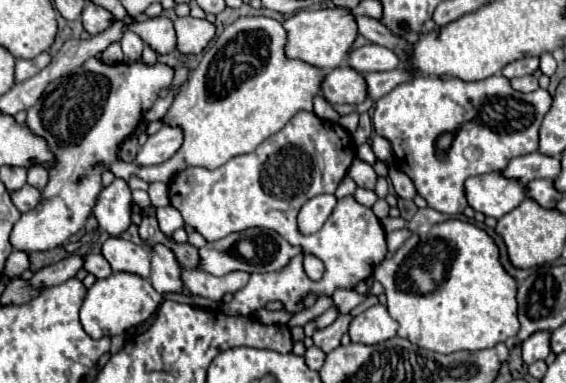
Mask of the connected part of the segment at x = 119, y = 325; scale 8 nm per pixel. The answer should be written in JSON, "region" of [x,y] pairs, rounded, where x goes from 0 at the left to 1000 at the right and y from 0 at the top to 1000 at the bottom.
{"region":[[[201,710],[194,726],[170,731],[170,742],[155,757],[148,794],[141,804],[141,841],[155,877],[205,877],[258,841],[286,794],[286,773],[269,752],[269,742],[247,721],[226,710]]]}

